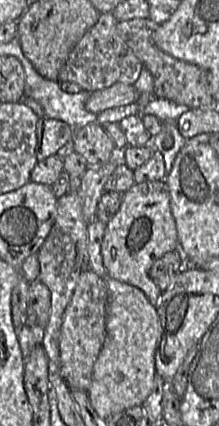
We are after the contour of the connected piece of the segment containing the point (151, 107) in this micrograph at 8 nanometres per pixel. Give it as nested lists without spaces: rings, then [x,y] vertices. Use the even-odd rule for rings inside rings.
[[[154,98],[150,101],[143,111],[139,114],[154,115],[158,118],[161,123],[162,130],[152,138],[152,141],[156,141],[157,146],[162,146],[165,149],[169,149],[173,145],[172,137],[167,137],[164,141],[164,137],[167,136],[167,129],[170,125],[177,122],[179,117],[185,112],[189,111],[190,108],[186,105],[174,103],[172,101]]]

